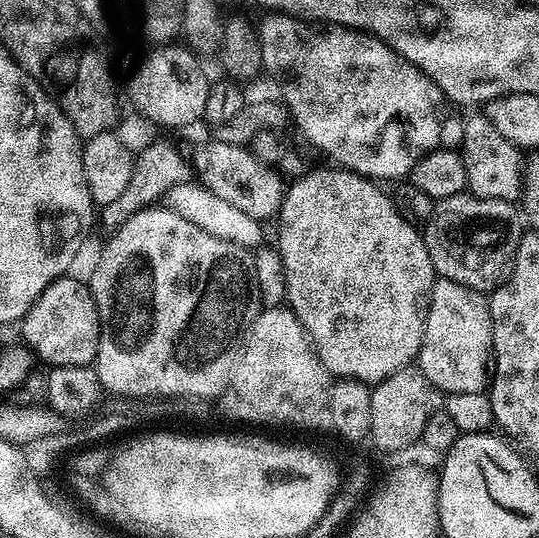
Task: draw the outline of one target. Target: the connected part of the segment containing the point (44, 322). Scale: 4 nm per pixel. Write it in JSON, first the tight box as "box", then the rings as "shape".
{"box":[18,275,100,366],"shape":[[[65,275],[38,295],[38,299],[30,307],[30,311],[19,322],[18,329],[24,336],[23,344],[45,366],[92,365],[98,351],[100,338],[100,320],[96,310],[96,300],[92,297],[87,284],[73,275]]]}

